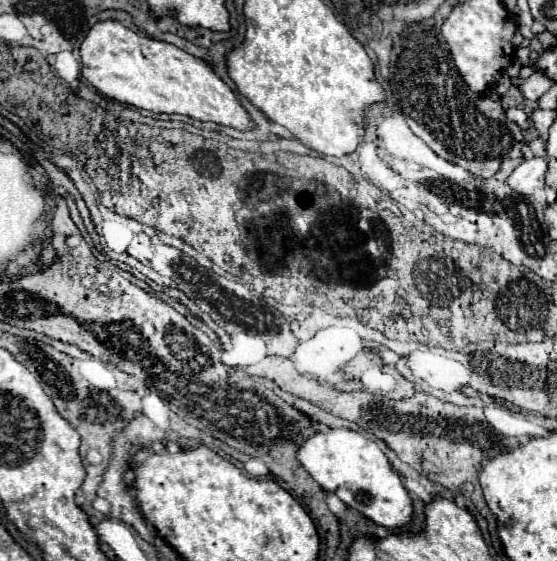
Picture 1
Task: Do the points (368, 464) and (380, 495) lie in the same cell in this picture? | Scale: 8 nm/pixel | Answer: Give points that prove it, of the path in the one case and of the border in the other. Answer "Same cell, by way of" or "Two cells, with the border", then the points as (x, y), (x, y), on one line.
Same cell, by way of (377, 480)

